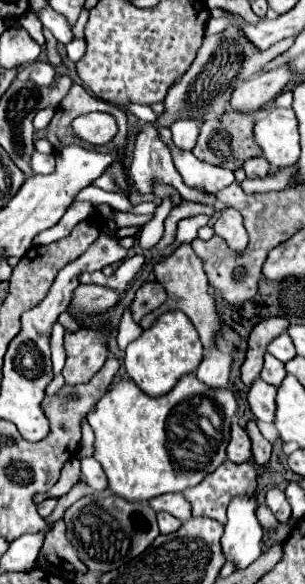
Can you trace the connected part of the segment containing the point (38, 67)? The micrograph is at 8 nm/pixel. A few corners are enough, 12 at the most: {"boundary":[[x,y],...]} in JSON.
{"boundary":[[36,60],[22,66],[18,80],[49,87],[55,68]]}

